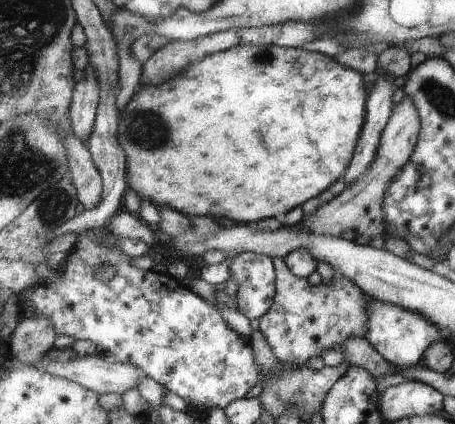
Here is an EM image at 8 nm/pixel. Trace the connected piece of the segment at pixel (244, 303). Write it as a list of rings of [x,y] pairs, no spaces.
[[[242,252],[234,258],[231,267],[232,277],[238,285],[237,305],[248,319],[261,318],[271,310],[277,292],[277,273],[275,260],[266,254]]]

